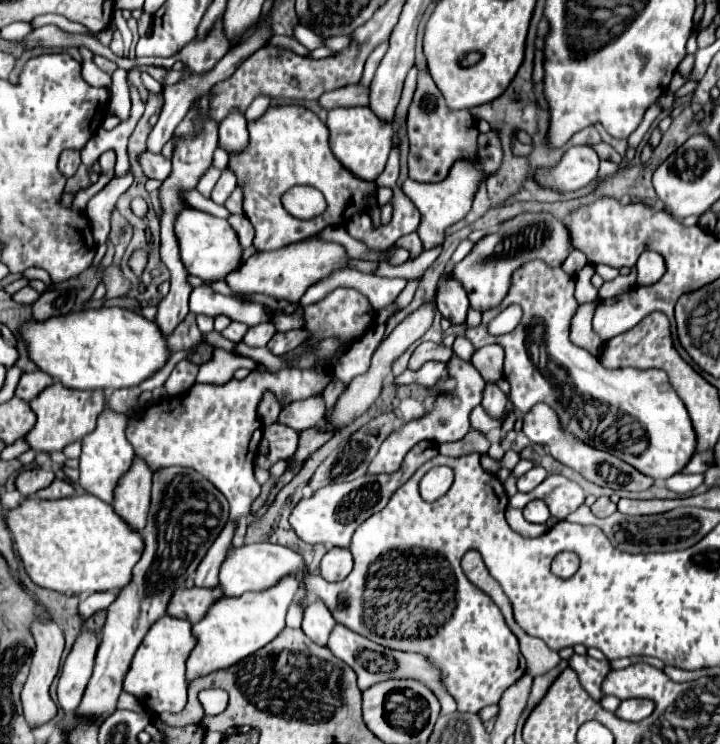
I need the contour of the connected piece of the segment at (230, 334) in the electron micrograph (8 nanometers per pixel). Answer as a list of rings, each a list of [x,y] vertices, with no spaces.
[[[231,322],[231,324],[221,332],[221,336],[227,338],[227,340],[231,340],[231,342],[241,342],[241,338],[245,336],[245,332],[247,332],[247,324],[243,324],[243,322]]]

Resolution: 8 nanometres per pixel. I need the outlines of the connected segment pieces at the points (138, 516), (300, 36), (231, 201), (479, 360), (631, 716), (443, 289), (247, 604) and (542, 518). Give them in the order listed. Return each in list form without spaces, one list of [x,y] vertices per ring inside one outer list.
[[[135,456],[131,470],[119,478],[119,486],[115,486],[115,512],[135,530],[143,530],[147,522],[149,510],[149,492],[151,492],[153,472],[149,470],[143,458]]]
[[[297,24],[294,28],[293,36],[303,46],[309,50],[315,50],[321,46],[321,36],[317,36],[311,28],[303,24]]]
[[[237,186],[233,190],[233,194],[227,198],[225,202],[225,208],[231,212],[231,214],[241,214],[243,210],[243,186]]]
[[[489,344],[483,346],[475,352],[473,356],[473,366],[481,370],[481,374],[485,376],[487,382],[495,382],[499,378],[503,378],[503,346],[499,344]]]
[[[637,698],[637,700],[623,700],[619,710],[615,712],[619,718],[623,720],[633,720],[633,722],[639,722],[639,720],[645,720],[647,716],[651,716],[655,710],[655,704],[647,698]]]
[[[445,276],[439,280],[437,306],[443,318],[451,320],[451,324],[465,324],[469,312],[469,300],[463,286],[457,280],[447,280]]]
[[[287,576],[267,592],[247,592],[239,598],[225,596],[217,600],[207,616],[201,622],[193,624],[197,644],[187,658],[187,682],[207,676],[215,670],[227,670],[235,662],[251,656],[253,652],[269,644],[285,628],[285,614],[289,604],[293,602],[297,586],[297,578]]]
[[[535,500],[535,502],[529,502],[525,508],[523,508],[523,516],[525,516],[525,520],[529,520],[529,522],[547,522],[547,518],[549,518],[549,510],[547,510],[547,506],[543,506],[543,502],[539,502],[539,500]]]

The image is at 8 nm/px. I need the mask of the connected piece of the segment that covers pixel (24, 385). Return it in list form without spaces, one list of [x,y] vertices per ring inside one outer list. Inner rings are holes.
[[[41,370],[37,372],[25,372],[19,380],[19,386],[15,390],[15,396],[25,400],[25,402],[31,402],[33,398],[39,396],[39,392],[43,392],[43,388],[51,386],[53,384],[53,378],[49,374],[43,374]]]

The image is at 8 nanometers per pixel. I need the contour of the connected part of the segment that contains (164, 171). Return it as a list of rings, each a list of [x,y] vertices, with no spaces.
[[[143,152],[143,154],[139,154],[139,162],[141,162],[143,174],[147,178],[157,178],[157,180],[163,182],[171,172],[171,162],[163,154]]]

